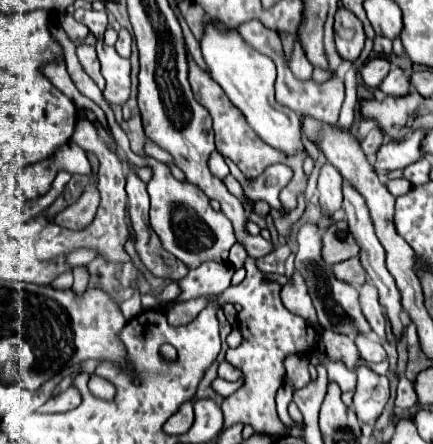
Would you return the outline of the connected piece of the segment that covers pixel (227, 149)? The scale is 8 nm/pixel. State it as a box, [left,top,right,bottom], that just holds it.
[188,52,308,208]

